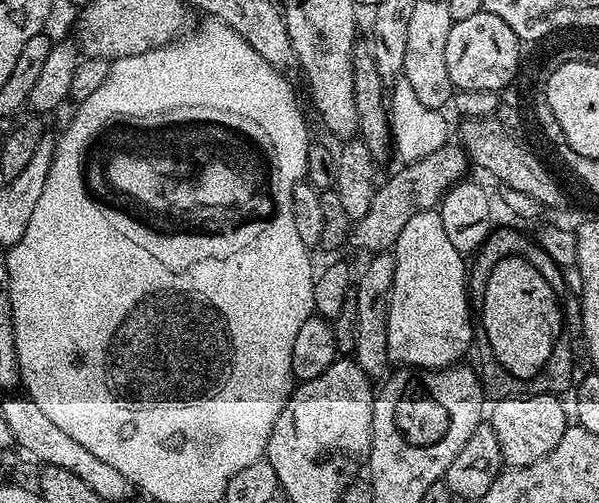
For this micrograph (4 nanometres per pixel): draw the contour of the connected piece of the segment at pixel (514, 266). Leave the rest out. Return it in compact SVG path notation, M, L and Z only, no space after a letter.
M506 256L503 262L499 262L499 266L495 266L495 270L491 270L491 274L487 278L487 286L484 292L480 293L481 300L481 324L479 320L479 328L485 331L484 343L495 354L495 358L503 366L503 370L507 370L512 376L518 376L521 380L530 380L535 374L539 374L539 370L543 370L543 366L547 362L547 358L551 358L551 350L555 346L558 336L563 332L562 305L559 303L558 293L554 292L552 286L547 282L547 278L543 278L543 274L539 274L539 270L535 270L535 266L531 266L531 262L527 262L518 256Z

